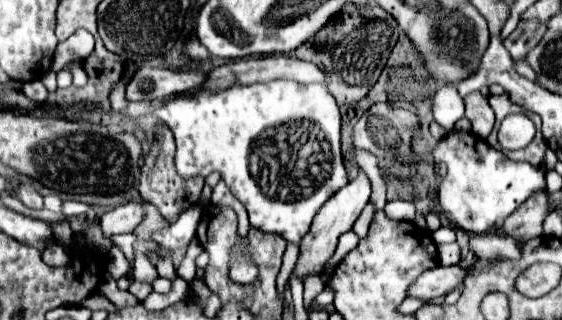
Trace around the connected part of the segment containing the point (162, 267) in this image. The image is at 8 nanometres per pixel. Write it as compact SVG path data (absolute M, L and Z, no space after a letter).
M151 250L147 252L147 258L149 258L151 264L157 268L157 274L159 274L159 276L169 278L169 280L173 280L173 278L177 276L171 260L163 260L163 256L155 256L155 252L151 252Z

